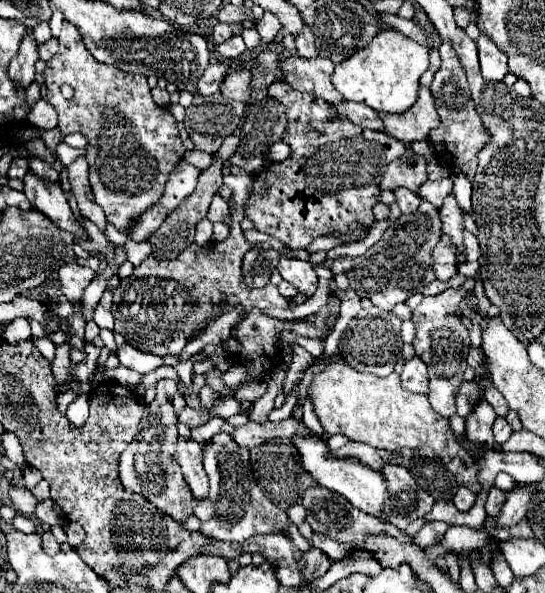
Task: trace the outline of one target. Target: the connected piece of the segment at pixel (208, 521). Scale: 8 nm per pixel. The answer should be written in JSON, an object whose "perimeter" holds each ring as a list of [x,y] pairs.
{"perimeter":[[[218,432],[212,436],[212,446],[204,450],[204,466],[208,468],[210,494],[204,500],[194,498],[192,506],[194,516],[202,522],[200,532],[206,538],[232,542],[252,538],[256,534],[284,534],[284,528],[290,524],[286,512],[272,504],[256,486],[248,462],[248,450],[242,450],[230,434]]]}

